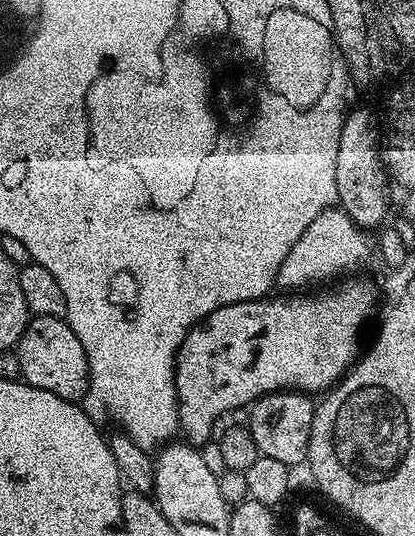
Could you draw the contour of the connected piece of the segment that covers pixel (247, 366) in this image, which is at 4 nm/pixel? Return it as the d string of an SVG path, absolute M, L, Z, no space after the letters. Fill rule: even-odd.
M348 277L345 278L343 281L337 282L335 284L336 292L333 295L320 295L324 293L288 293L285 294L283 297L285 299L272 299L273 297L265 297L262 299L247 299L246 301L242 301L241 303L231 303L230 305L226 305L225 307L218 308L214 313L210 313L205 317L205 319L201 319L196 326L190 328L188 331L188 336L184 338L182 341L182 345L178 349L178 353L176 354L176 396L178 397L178 417L180 418L180 426L178 428L179 434L183 436L185 440L189 444L192 445L201 445L200 443L204 443L207 441L208 438L212 435L212 426L216 423L216 418L219 415L224 415L229 411L229 413L235 413L241 409L247 408L249 404L253 401L262 398L263 395L269 395L270 393L274 393L275 391L303 391L305 393L313 393L312 391L320 391L319 393L327 392L329 389L336 386L337 383L340 382L341 379L344 378L345 375L348 374L349 371L352 370L358 356L361 354L362 351L362 343L360 347L360 330L364 327L364 322L367 321L368 318L372 315L372 306L376 303L376 287L374 284L371 283L368 279L356 279L360 277Z

